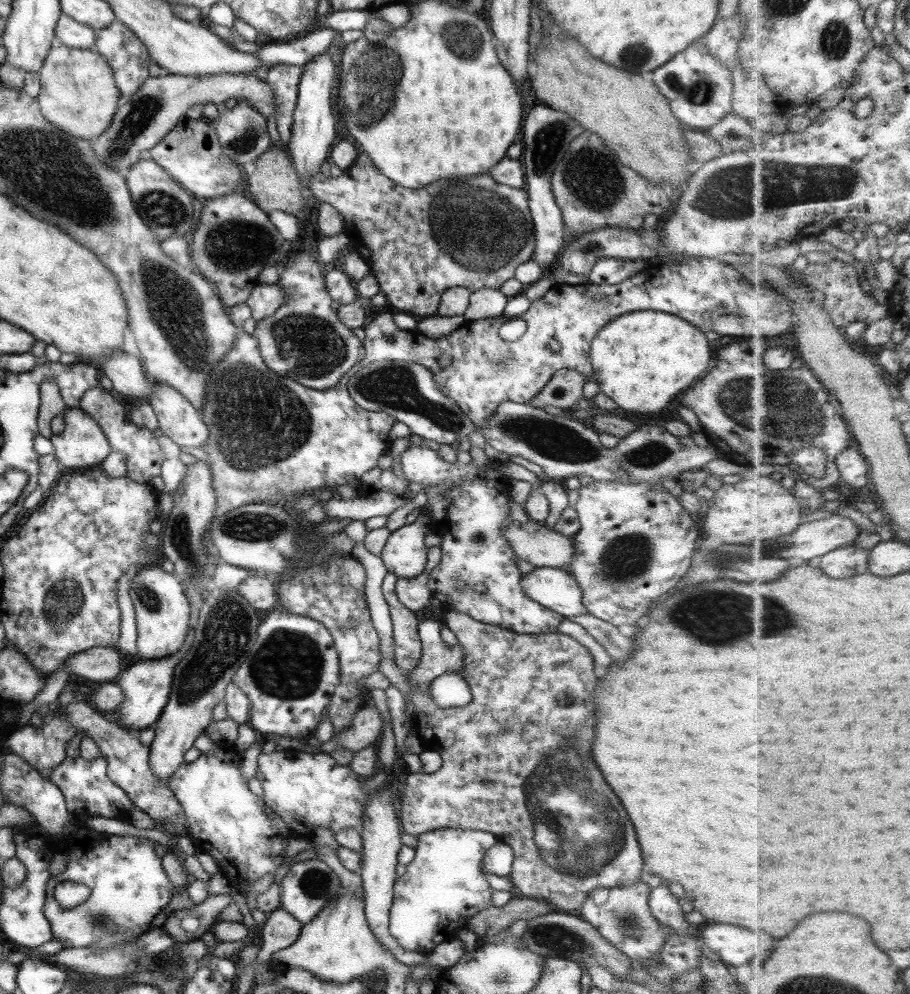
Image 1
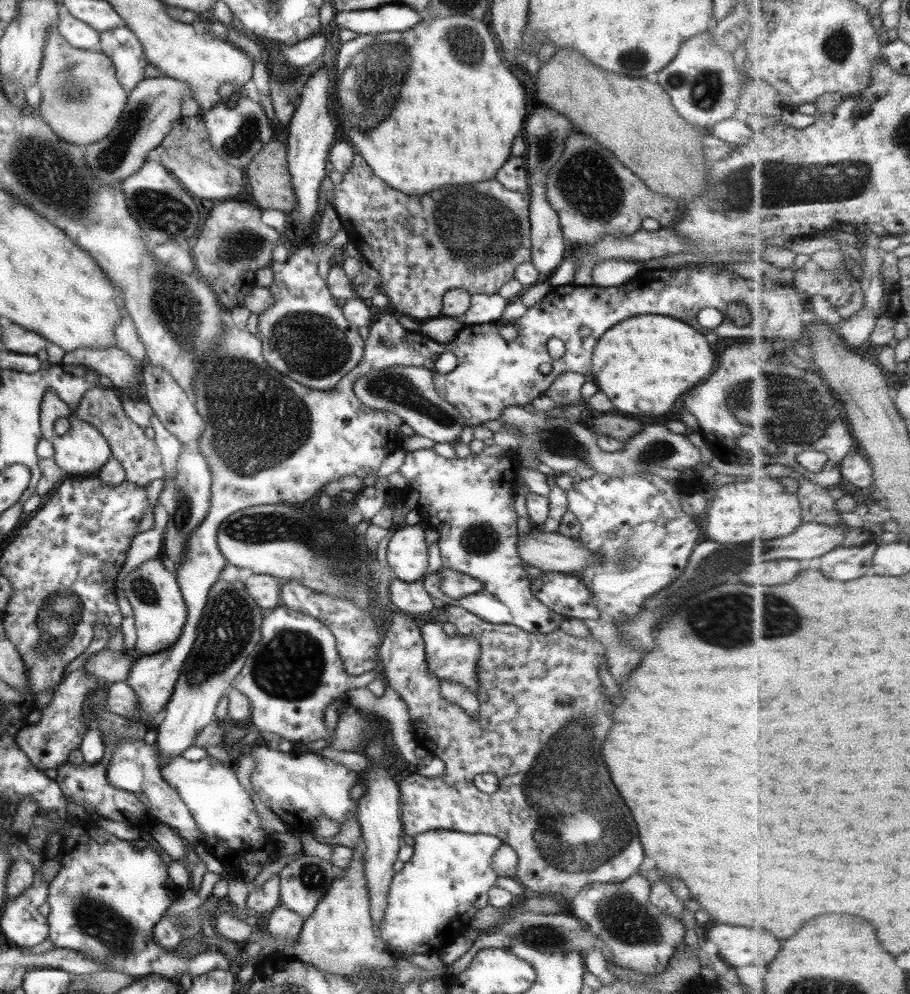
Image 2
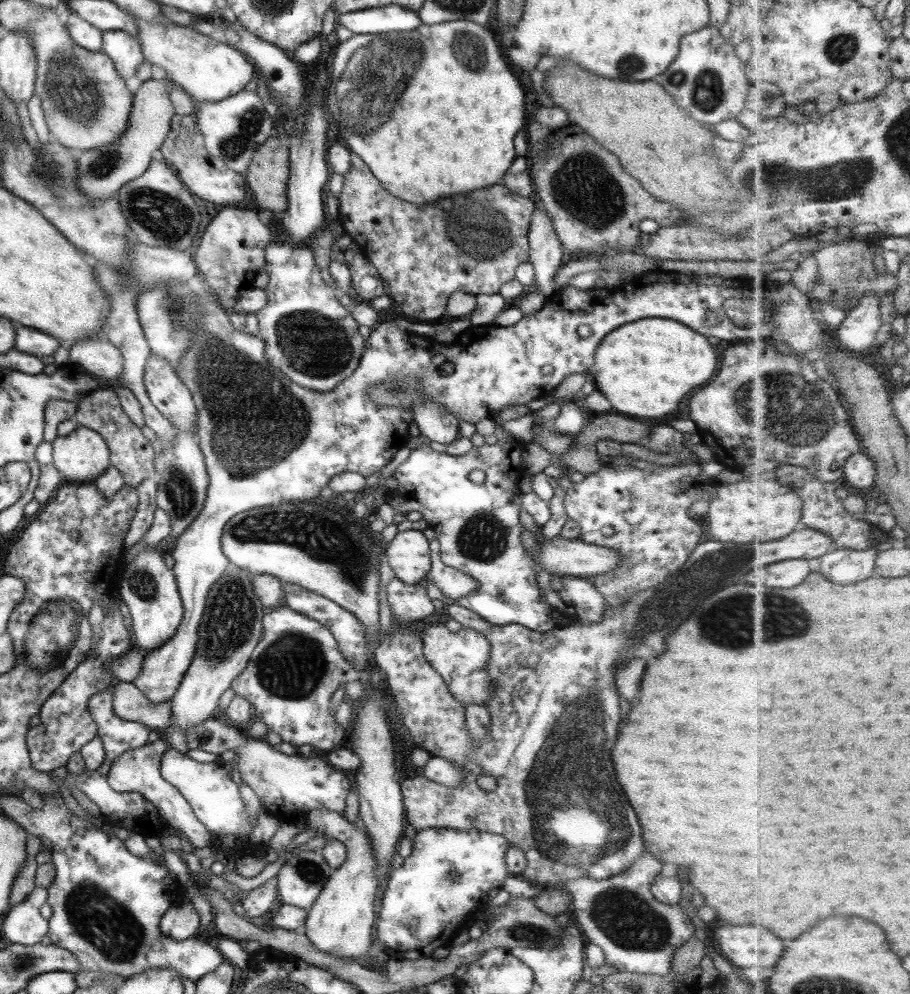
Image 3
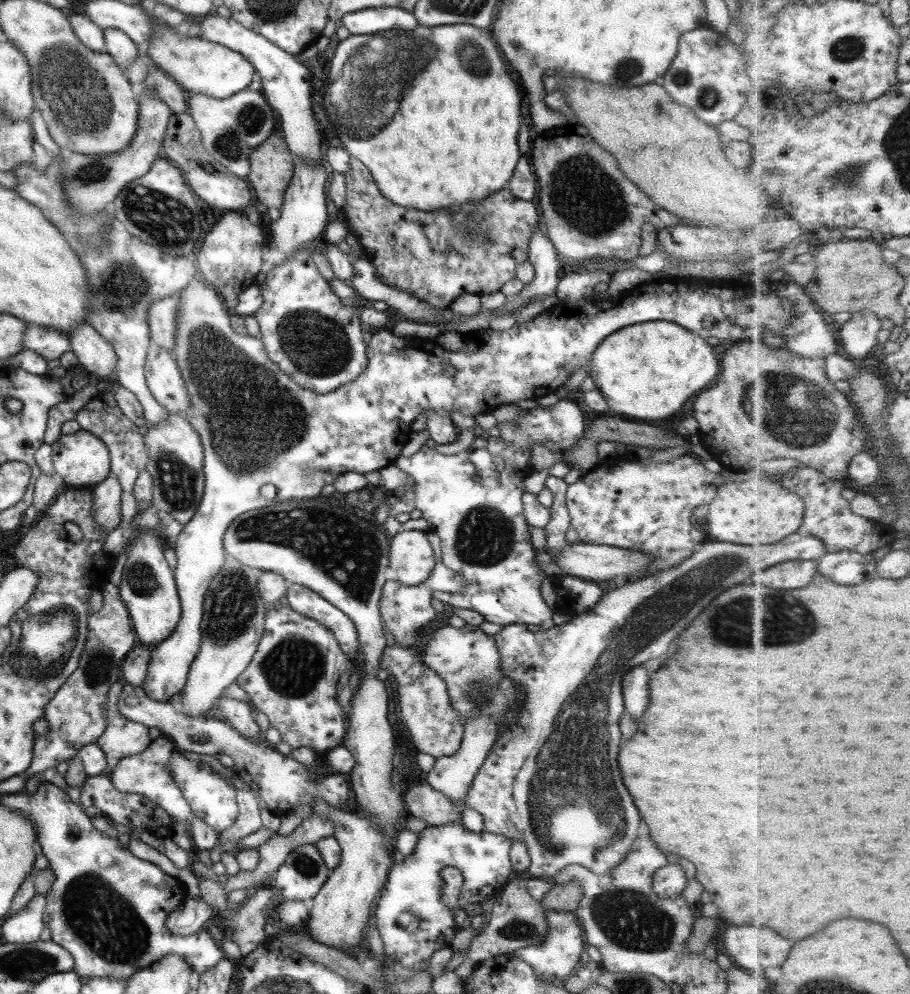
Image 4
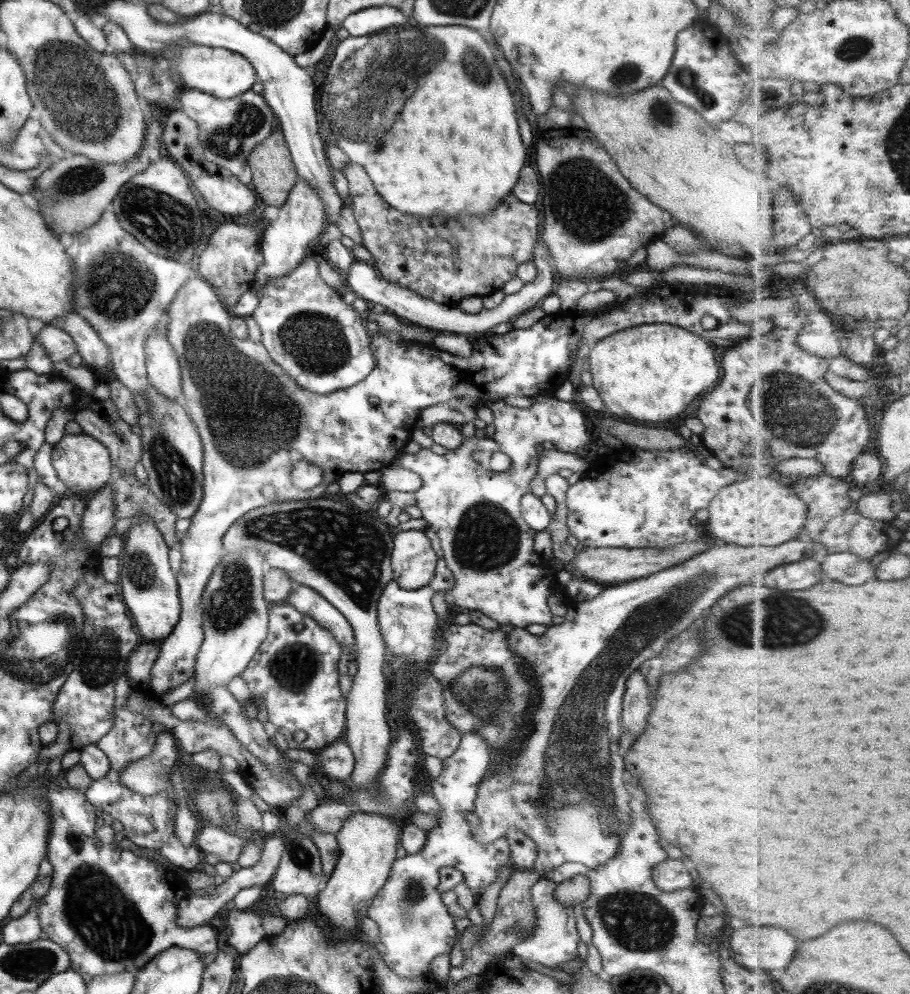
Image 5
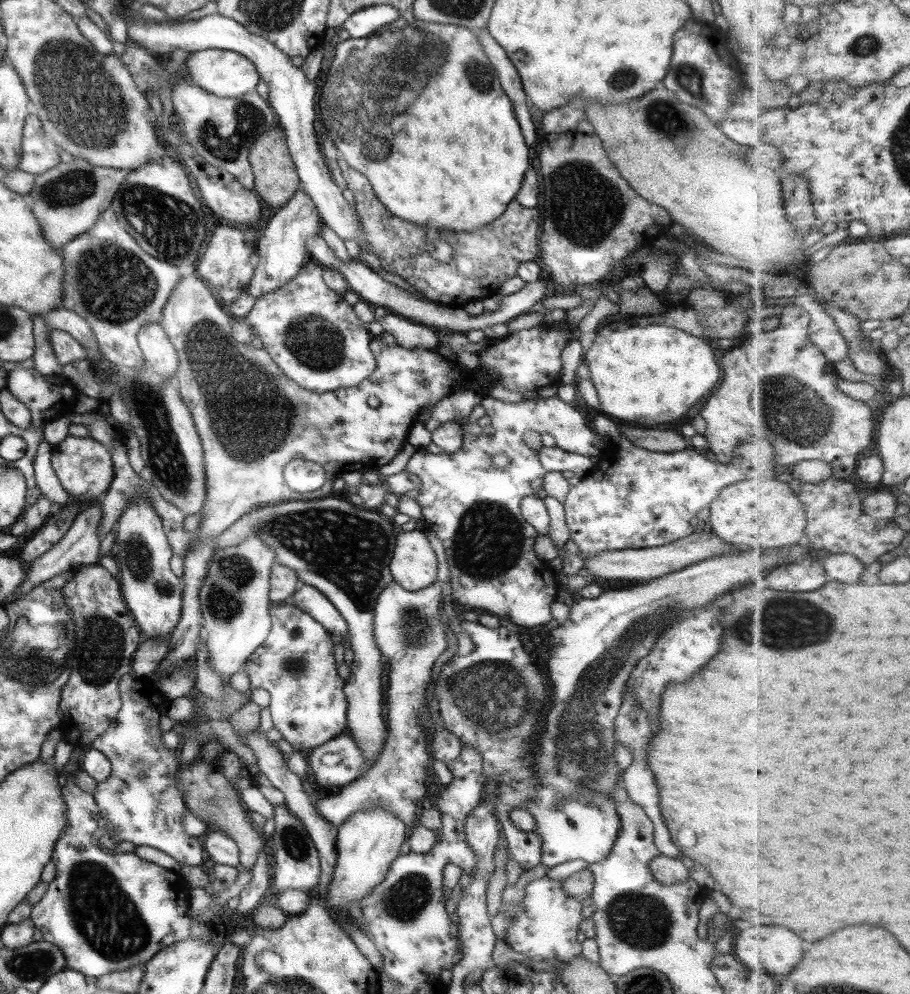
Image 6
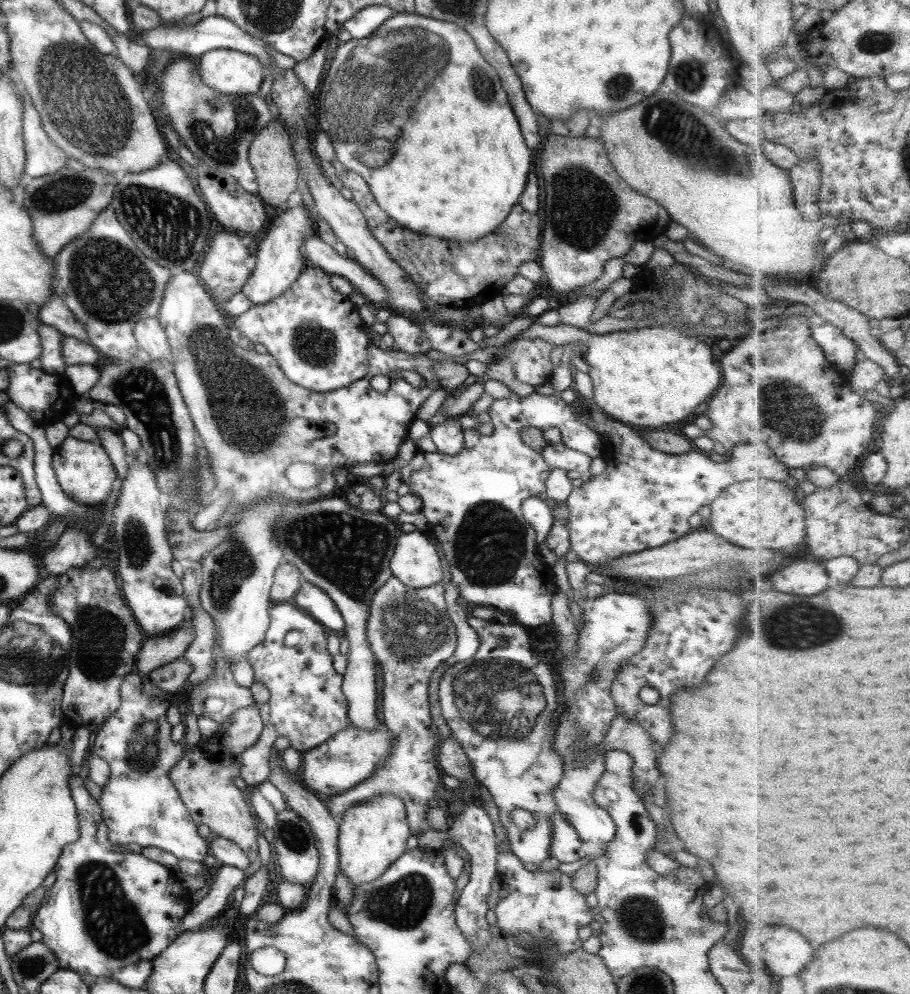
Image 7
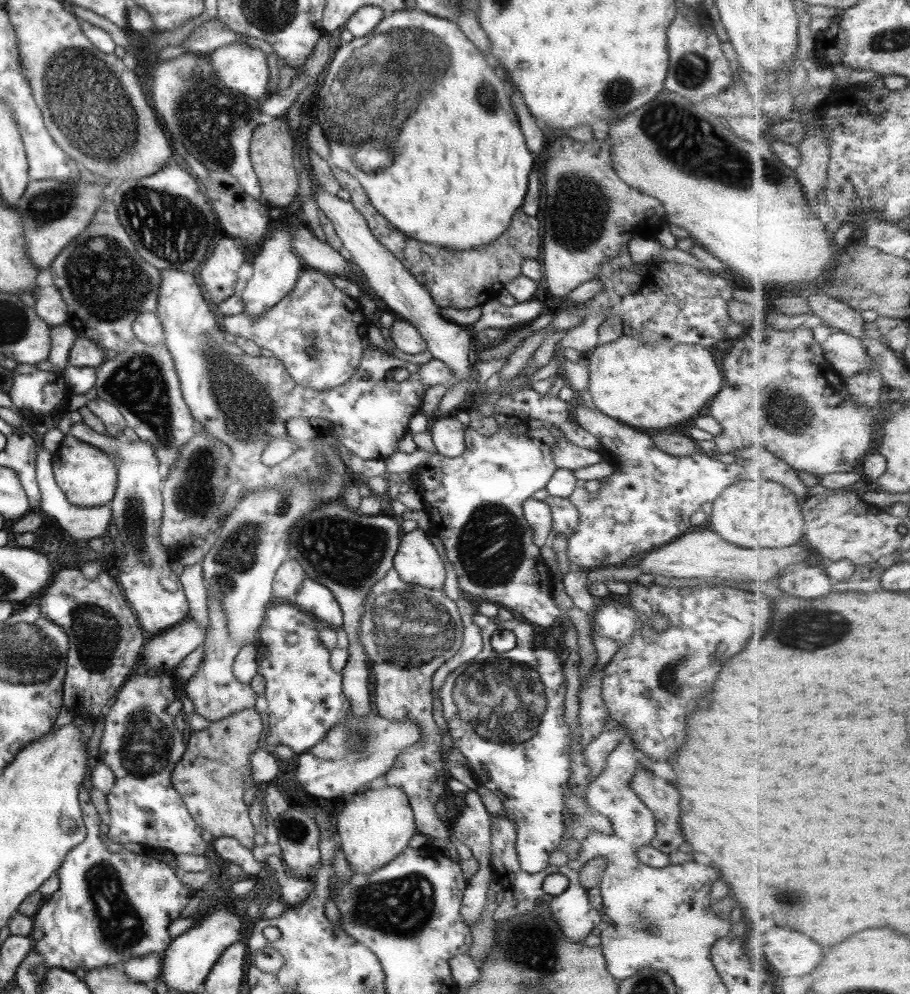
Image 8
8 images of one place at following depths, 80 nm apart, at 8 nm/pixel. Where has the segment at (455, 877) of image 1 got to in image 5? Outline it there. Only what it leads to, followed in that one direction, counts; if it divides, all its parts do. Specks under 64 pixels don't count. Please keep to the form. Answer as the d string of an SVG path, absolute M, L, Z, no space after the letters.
M479 733L461 735L457 750L441 760L438 777L430 782L431 794L441 805L436 827L425 833L423 846L414 855L395 859L385 885L367 905L366 918L377 924L379 935L373 943L385 966L397 976L413 978L427 976L428 966L435 956L447 955L455 942L454 918L442 903L437 886L441 867L451 867L462 874L467 890L476 900L497 878L497 868L513 867L510 848L504 836L490 843L478 843L470 825L463 819L465 811L471 811L479 780L491 760L487 742Z

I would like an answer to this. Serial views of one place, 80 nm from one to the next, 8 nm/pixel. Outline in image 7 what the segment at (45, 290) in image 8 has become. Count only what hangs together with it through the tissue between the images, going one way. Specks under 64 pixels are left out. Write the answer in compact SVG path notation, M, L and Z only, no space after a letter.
M52 294L52 297L44 302L43 306L39 307L38 320L47 326L53 327L63 337L75 337L81 342L89 343L83 325L55 294Z

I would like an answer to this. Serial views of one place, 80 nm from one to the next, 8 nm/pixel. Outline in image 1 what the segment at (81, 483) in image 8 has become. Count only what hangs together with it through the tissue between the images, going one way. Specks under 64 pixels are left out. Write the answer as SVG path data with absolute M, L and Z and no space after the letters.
M65 408L61 416L63 430L50 438L55 460L75 472L99 466L110 446L95 419L79 408Z

